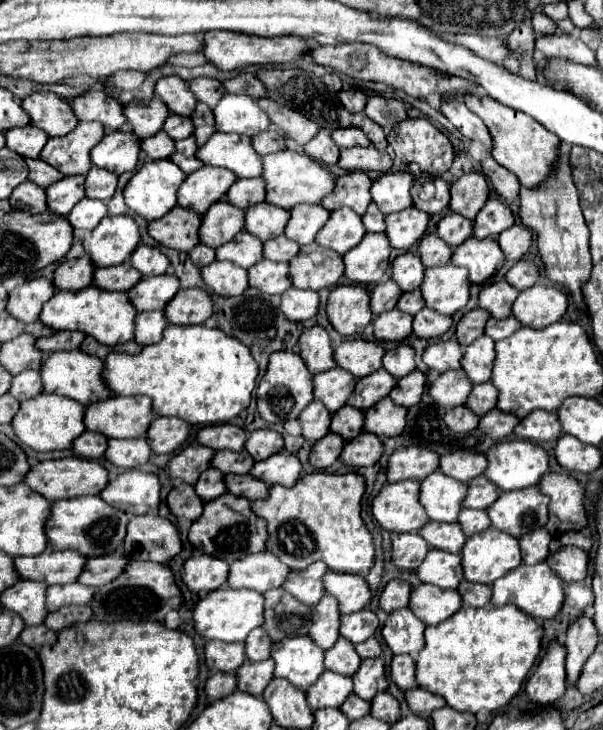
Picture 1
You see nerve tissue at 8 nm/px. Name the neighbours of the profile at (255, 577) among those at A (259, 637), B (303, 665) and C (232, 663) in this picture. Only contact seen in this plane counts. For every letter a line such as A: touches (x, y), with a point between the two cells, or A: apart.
A: apart
B: apart
C: apart

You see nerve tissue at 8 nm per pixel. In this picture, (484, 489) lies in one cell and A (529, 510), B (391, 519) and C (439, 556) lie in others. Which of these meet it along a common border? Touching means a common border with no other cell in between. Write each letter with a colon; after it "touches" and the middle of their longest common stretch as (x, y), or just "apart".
A: touches (495, 501)
B: apart
C: apart

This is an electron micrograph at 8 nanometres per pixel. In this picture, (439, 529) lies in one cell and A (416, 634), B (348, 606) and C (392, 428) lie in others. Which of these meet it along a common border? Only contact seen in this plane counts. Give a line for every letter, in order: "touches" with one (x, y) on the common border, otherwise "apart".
A: apart
B: apart
C: apart

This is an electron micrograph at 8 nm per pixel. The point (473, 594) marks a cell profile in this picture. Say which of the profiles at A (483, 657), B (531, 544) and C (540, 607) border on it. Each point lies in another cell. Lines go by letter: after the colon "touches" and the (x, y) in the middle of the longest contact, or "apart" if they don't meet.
A: touches (476, 607)
B: apart
C: touches (491, 592)

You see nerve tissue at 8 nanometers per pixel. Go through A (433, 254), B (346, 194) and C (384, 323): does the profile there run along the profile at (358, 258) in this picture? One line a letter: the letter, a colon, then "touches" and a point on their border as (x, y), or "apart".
A: apart
B: apart
C: apart

